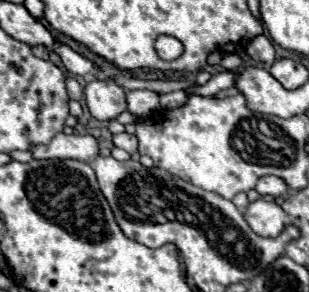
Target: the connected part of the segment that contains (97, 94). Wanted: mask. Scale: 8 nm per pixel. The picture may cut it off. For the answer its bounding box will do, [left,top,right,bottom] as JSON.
[84,80,126,120]

